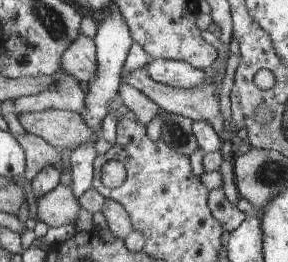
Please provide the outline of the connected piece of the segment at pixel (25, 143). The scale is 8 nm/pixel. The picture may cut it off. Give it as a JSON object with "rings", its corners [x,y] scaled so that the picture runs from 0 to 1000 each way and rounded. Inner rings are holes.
{"rings":[[[80,508],[59,531],[90,584],[90,653],[80,660],[80,676],[94,691],[111,695],[170,630],[222,656],[226,630],[215,615],[212,573],[181,561],[156,531],[101,508]]]}

